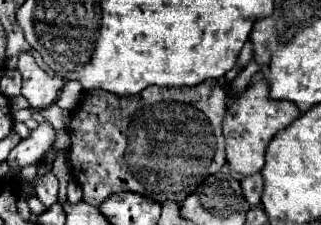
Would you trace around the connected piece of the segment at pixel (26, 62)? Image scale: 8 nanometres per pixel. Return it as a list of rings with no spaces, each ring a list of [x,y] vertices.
[[[20,53],[18,71],[22,73],[22,95],[28,99],[30,107],[44,109],[56,101],[64,81],[60,77],[48,77],[30,53]]]

